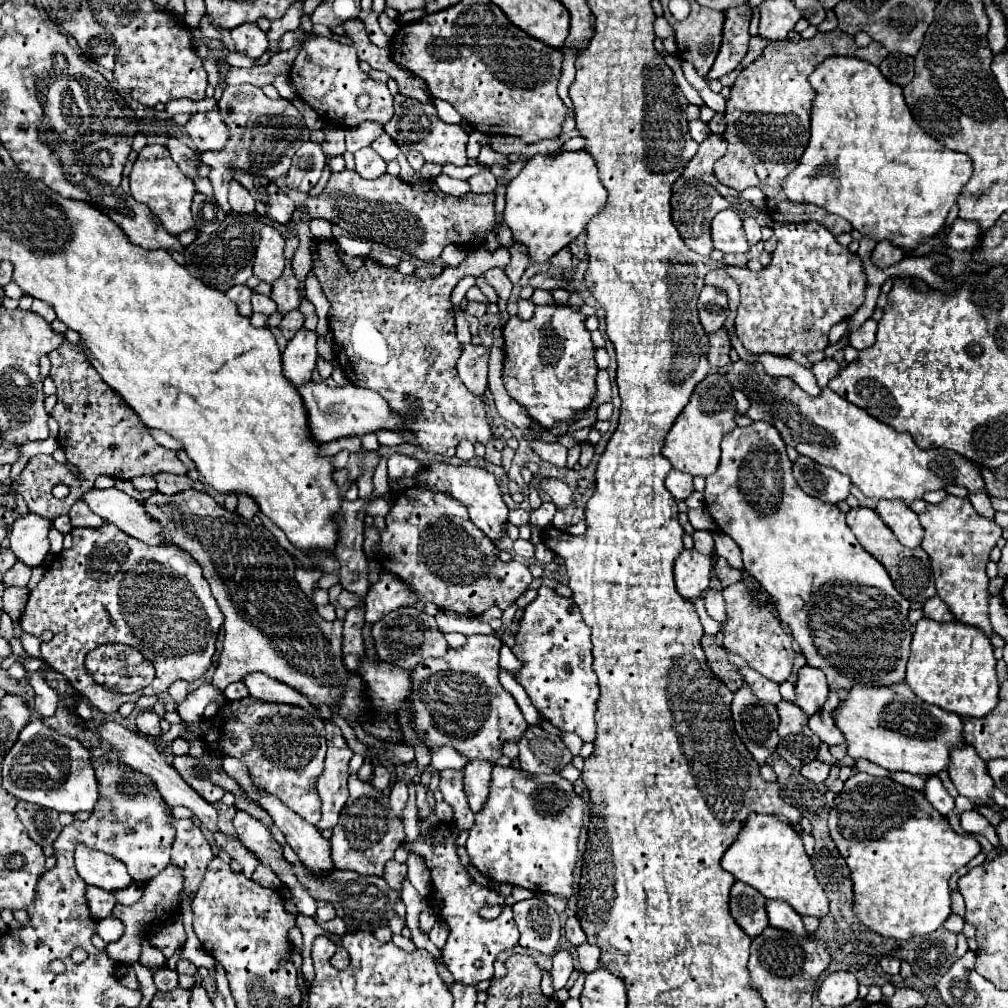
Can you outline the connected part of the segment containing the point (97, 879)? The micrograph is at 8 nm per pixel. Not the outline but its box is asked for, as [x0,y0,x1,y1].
[75,846,133,892]

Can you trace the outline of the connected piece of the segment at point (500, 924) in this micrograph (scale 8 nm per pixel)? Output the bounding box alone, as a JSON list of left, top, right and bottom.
[405,770,519,984]

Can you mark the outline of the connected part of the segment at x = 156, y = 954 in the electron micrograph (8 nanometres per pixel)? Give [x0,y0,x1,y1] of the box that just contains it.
[139,938,165,972]

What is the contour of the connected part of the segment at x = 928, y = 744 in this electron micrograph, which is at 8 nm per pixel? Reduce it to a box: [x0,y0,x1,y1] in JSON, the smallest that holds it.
[835,682,963,776]

